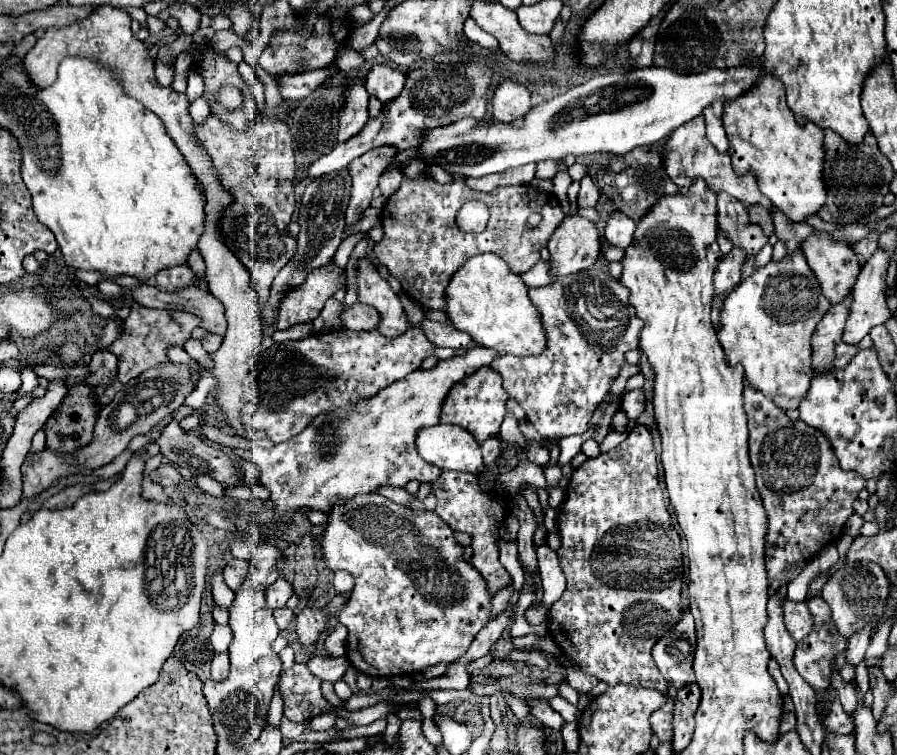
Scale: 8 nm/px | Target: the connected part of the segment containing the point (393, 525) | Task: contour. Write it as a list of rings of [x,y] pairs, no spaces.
[[[378,493],[358,495],[346,501],[338,499],[334,509],[328,511],[320,547],[322,561],[328,569],[344,569],[354,577],[354,591],[342,607],[338,621],[348,629],[346,657],[364,675],[394,677],[416,673],[436,663],[452,663],[466,653],[476,633],[488,623],[492,597],[486,593],[486,583],[462,559],[462,545],[436,513],[414,511]]]

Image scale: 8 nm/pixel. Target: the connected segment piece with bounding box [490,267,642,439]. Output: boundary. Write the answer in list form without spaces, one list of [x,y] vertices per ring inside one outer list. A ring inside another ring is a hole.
[[[588,269],[582,273],[574,273],[568,277],[560,277],[546,287],[528,287],[528,297],[536,305],[548,345],[542,355],[534,357],[514,357],[502,355],[490,367],[498,371],[504,379],[504,389],[524,411],[528,423],[536,427],[540,437],[566,437],[566,435],[582,435],[588,429],[590,417],[594,409],[604,401],[614,383],[620,367],[626,363],[624,353],[630,349],[638,349],[642,319],[636,317],[634,307],[630,305],[628,289],[610,273],[600,269]]]

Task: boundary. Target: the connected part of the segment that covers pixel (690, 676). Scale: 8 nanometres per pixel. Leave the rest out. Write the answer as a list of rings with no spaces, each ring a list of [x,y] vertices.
[[[684,611],[680,621],[674,625],[670,633],[666,633],[652,651],[654,663],[660,669],[662,677],[676,689],[694,683],[694,659],[696,649],[696,629],[694,617],[690,611]]]

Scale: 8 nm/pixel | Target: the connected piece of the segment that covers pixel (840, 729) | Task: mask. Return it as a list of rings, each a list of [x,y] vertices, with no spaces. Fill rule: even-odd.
[[[834,699],[834,705],[830,705],[830,713],[826,713],[826,725],[830,725],[830,733],[842,733],[842,735],[854,733],[854,723],[844,713],[838,699]]]

